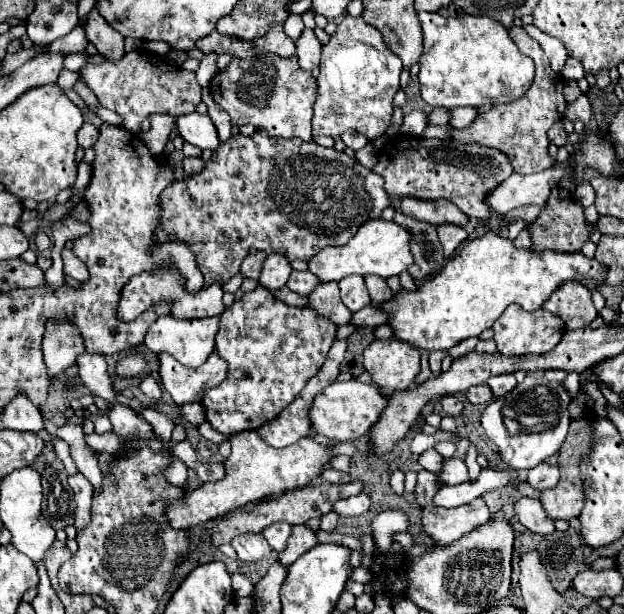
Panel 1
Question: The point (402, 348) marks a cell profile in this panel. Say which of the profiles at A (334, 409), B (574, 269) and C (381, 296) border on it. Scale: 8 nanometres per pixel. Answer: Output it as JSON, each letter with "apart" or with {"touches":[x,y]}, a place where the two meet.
{"A":{"touches":[374,383]},"B":{"touches":[407,342]},"C":"apart"}

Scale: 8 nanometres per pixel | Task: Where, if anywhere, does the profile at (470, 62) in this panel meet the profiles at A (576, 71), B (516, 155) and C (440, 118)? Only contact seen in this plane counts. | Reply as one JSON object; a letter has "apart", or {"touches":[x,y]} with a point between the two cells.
{"A":"apart","B":{"touches":[533,72]},"C":{"touches":[440,106]}}

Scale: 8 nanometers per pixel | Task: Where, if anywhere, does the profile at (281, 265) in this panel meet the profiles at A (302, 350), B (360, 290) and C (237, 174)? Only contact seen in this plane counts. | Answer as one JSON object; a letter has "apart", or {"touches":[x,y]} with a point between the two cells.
{"A":{"touches":[264,287]},"B":"apart","C":{"touches":[280,254]}}

